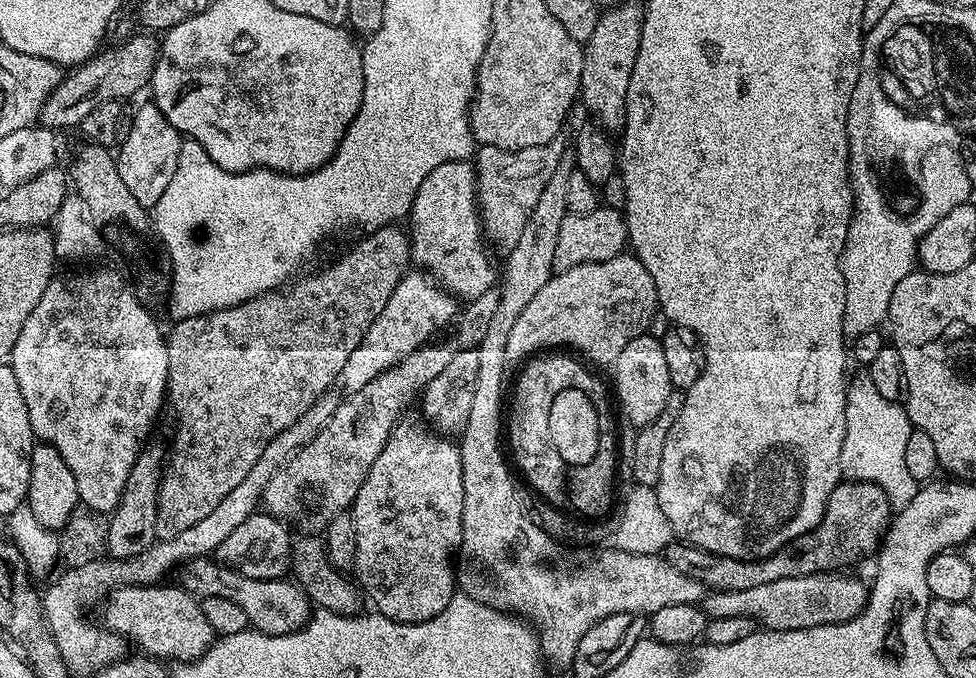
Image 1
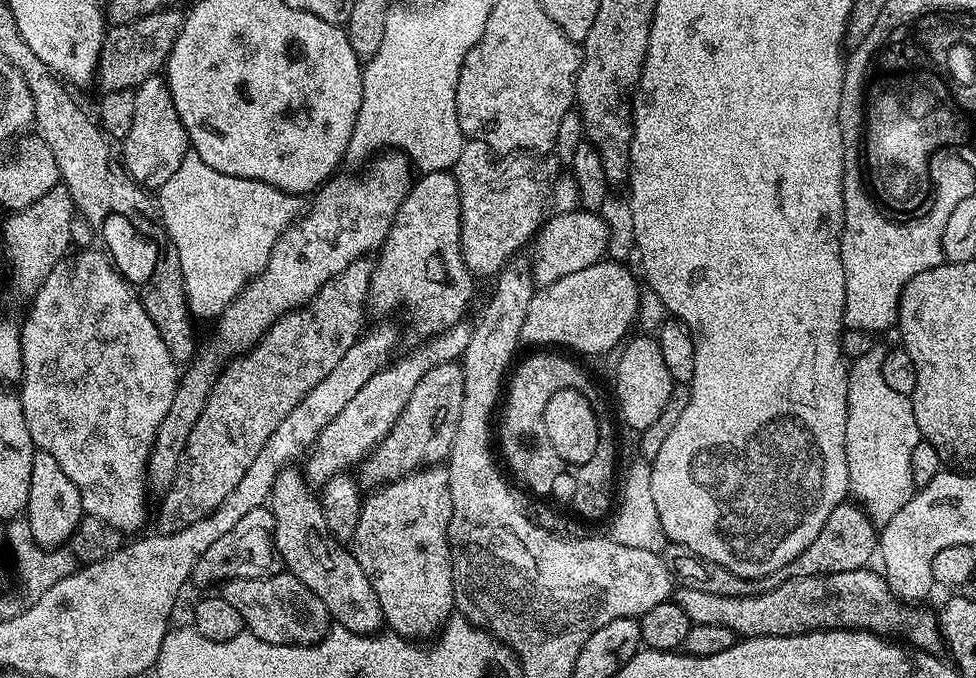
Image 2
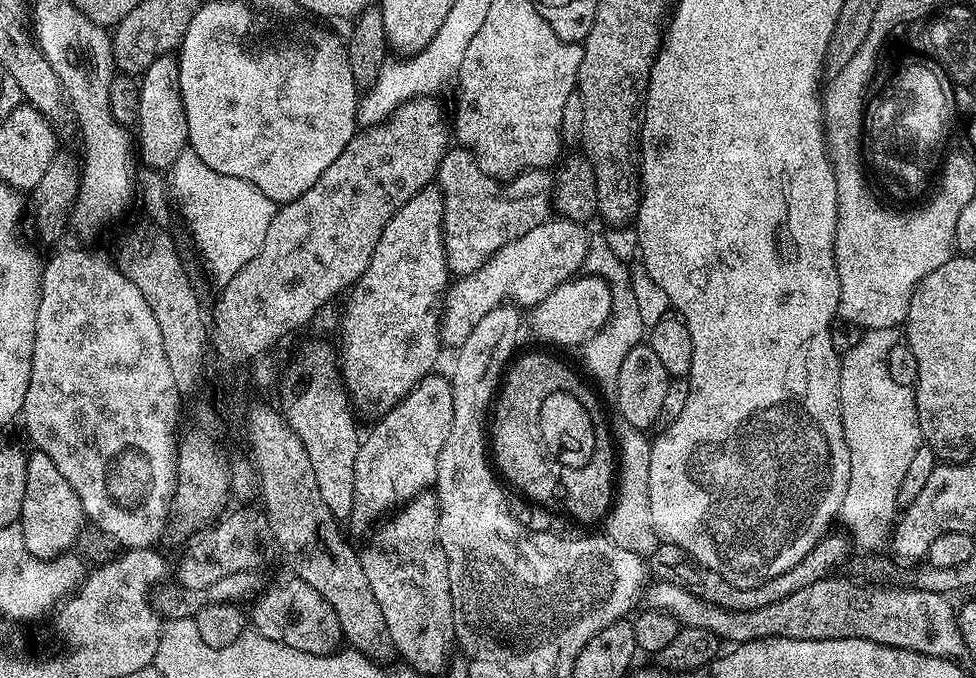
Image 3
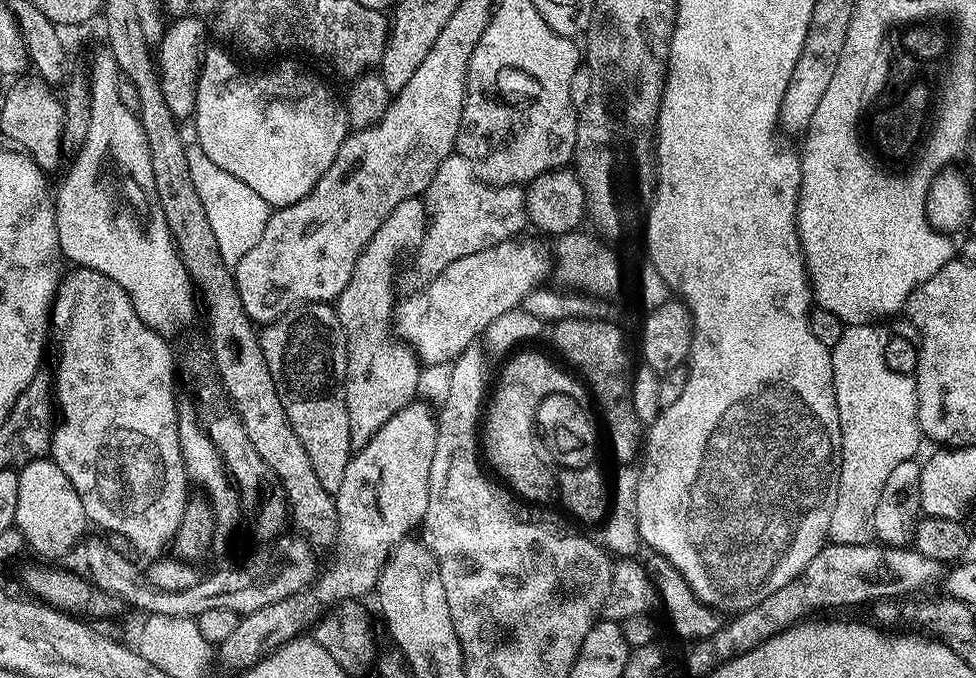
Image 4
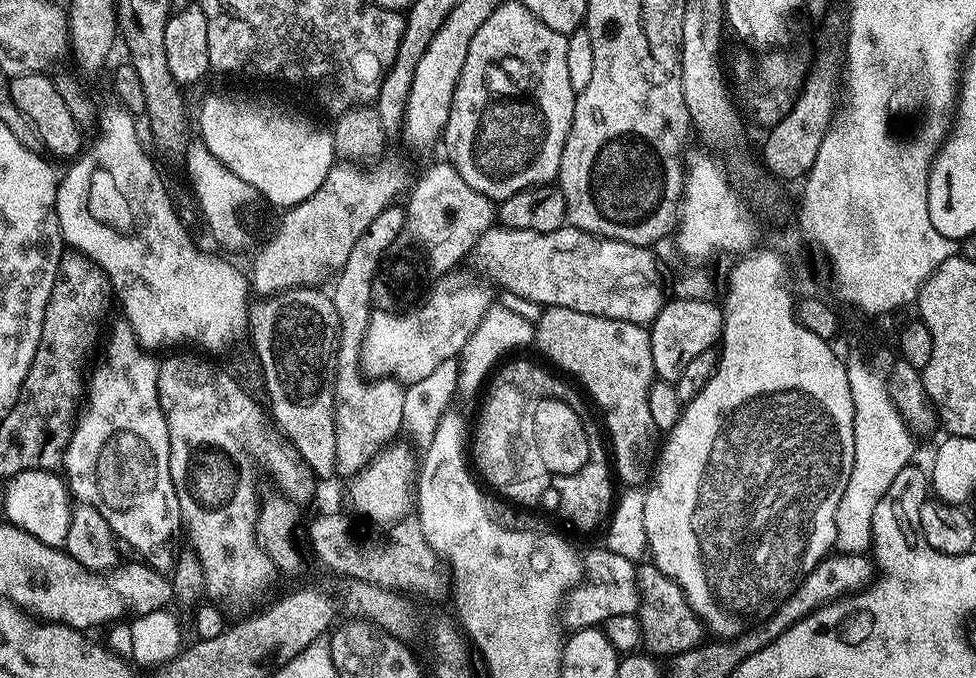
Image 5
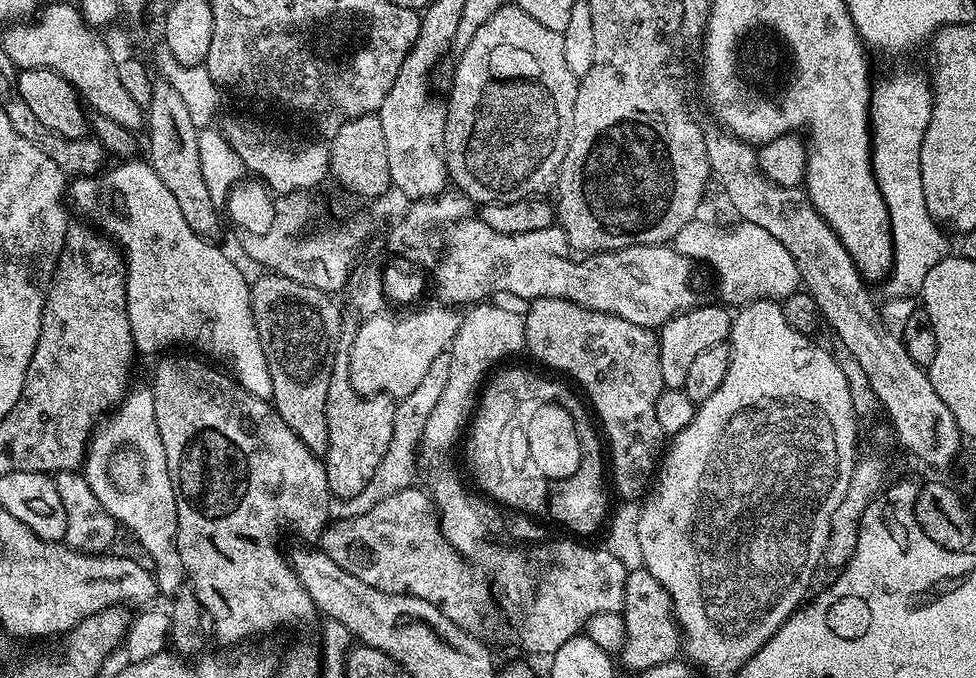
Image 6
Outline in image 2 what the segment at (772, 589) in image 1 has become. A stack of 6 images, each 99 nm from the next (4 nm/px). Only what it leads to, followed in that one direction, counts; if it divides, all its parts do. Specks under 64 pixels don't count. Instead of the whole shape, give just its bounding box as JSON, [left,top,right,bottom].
[674,567,942,654]

